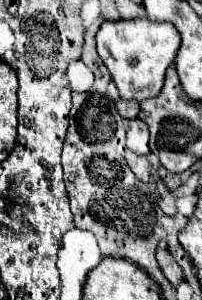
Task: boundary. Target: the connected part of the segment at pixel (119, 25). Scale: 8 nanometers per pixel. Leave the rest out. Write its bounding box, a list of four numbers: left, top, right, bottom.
[98,17,180,101]

